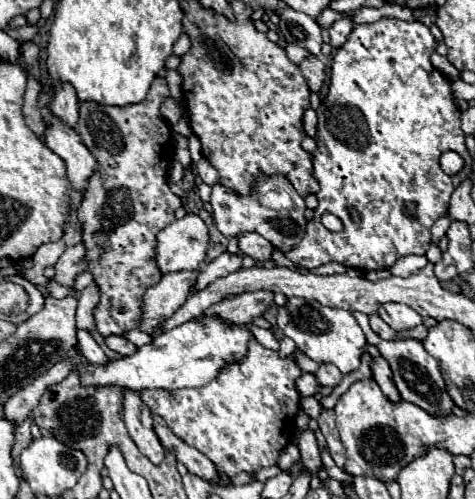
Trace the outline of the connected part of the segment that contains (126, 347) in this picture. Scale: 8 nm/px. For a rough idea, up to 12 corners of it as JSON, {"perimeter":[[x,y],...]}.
{"perimeter":[[105,336],[105,346],[117,354],[129,356],[137,350],[123,336]]}

